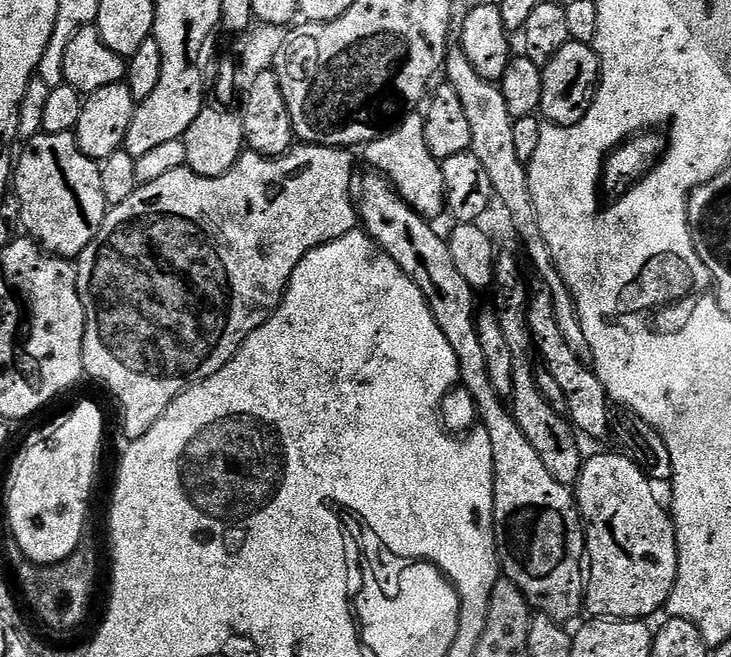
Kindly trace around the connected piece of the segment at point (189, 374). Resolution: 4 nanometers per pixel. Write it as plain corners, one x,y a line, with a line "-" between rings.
303,142
297,143
293,146
284,156
278,157
266,157
260,156
258,153
248,150
245,151
237,162
228,172
222,174
220,177
202,177
191,171
187,166
183,168
175,168
170,174
164,174
162,178
156,178
154,182
149,184
141,184
137,187
134,194
130,194
130,198
122,204
117,204
111,209
110,220
117,224
118,227
109,234
108,237
103,237
102,243
99,239
94,242
90,242
90,246
86,246
86,250
78,257
78,263
76,264
76,281
78,282
78,294
82,298
82,306
84,307
84,313
86,314
86,330
84,331
84,371
90,377
93,376
100,384
105,384
106,387
112,391
114,399
120,403
120,416
124,419
124,432
128,435
129,441
142,438
146,434
146,430
150,430
150,426
154,426
154,422
158,422
158,418
161,414
170,407
176,400
176,397
180,393
185,392
186,389
191,388
200,380
210,378
215,372
221,372
222,366
226,366
230,362
230,358
236,357
236,351
244,347
246,338
254,330
258,330
268,320
269,316
276,311
276,307
284,299
284,291
288,288
290,278
294,274
294,270
298,266
298,262
302,262
302,258
306,258
306,254
310,250
314,250
318,246
323,244
329,244
334,242
338,238
342,238
347,232
353,231
358,224
358,208
354,203
354,176
352,180
352,155
351,151
343,148
327,148
321,144
306,144

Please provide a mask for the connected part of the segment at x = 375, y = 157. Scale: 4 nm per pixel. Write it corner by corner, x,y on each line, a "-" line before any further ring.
409,118
403,120
398,128
393,128
391,132
383,135
378,140
372,140
365,145
367,160
373,164
377,173
383,174
392,182
394,189
420,216
427,220
435,220
446,210
444,199
444,179
442,178
441,163
430,154
429,147
425,142
424,121
420,118

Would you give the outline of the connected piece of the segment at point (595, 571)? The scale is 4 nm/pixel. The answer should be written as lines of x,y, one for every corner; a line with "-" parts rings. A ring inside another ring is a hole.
619,451
604,452
601,456
592,456
583,461
580,465
580,476
574,485
574,495
576,497
576,507
580,509
580,519
584,526
584,539
586,541
586,591
584,603
587,615
592,618
611,618
614,620
644,620
652,616
656,611
663,609
668,603
670,594
676,585
676,575
678,574
678,546
676,545
676,527
672,525
672,518
667,507
664,508
656,501
656,492
653,481
640,467
632,461
629,456
621,454

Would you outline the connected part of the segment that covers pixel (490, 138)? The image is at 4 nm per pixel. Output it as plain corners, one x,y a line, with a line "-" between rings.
458,46
449,47
445,54
442,76
450,86
454,86
458,99
462,101
466,119
470,121
470,138
472,139
470,150
482,161
482,166
490,177
492,195
499,203
500,200
504,203
504,208
508,211
508,216
512,219
512,224
516,227
516,232
520,235
520,240
524,243
524,248
528,251
528,256
532,259
541,282
544,283
541,285
552,296
554,319
558,321
558,326
562,330
562,339
574,354
574,358
578,358
587,366
591,365
590,342
586,342
586,334
582,334
582,326
576,313
576,303
558,266
552,261
548,243
546,238
542,238
542,230
538,226
538,214
534,210
534,202
530,194
528,169
525,161
520,160
516,153
513,118
510,109
506,106
506,98
502,98
499,83
482,78
482,74
474,70
470,58
466,58
466,54

